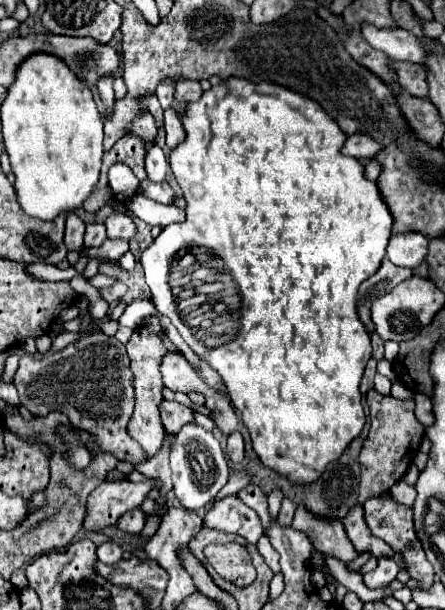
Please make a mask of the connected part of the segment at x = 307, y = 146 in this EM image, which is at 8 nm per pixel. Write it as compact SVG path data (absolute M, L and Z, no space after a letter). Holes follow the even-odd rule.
M224 79L220 85L204 91L202 99L186 105L186 109L182 111L182 123L186 129L186 139L176 149L172 149L170 167L186 199L186 221L164 227L162 233L152 241L152 245L148 245L142 251L140 263L146 271L146 283L152 291L152 305L158 315L170 319L170 323L180 331L182 339L188 343L188 347L204 361L208 361L212 369L220 373L224 385L228 387L232 405L242 413L242 421L250 431L254 451L258 453L262 463L276 469L282 475L288 475L290 481L310 483L318 479L324 467L332 459L336 459L354 437L360 435L366 423L366 415L360 403L362 395L358 387L360 387L364 367L372 355L372 347L370 347L370 337L366 333L366 327L362 325L356 313L356 291L364 279L368 279L378 271L386 253L388 239L392 235L394 217L378 189L378 183L364 177L364 167L356 159L342 155L342 143L346 141L348 135L338 127L338 123L334 123L334 119L330 119L330 115L326 115L326 111L322 111L322 107L318 107L318 103L306 99L304 95L298 95L296 91L286 91L286 87L269 82L254 84L248 79ZM190 245L204 245L216 251L216 255L224 255L224 267L238 283L242 295L240 305L232 305L230 313L222 313L224 317L220 317L220 321L212 321L210 327L206 325L206 321L200 323L198 327L190 327L188 321L180 317L180 311L174 305L174 295L168 285L168 271L172 265L172 257L182 247L190 247Z

